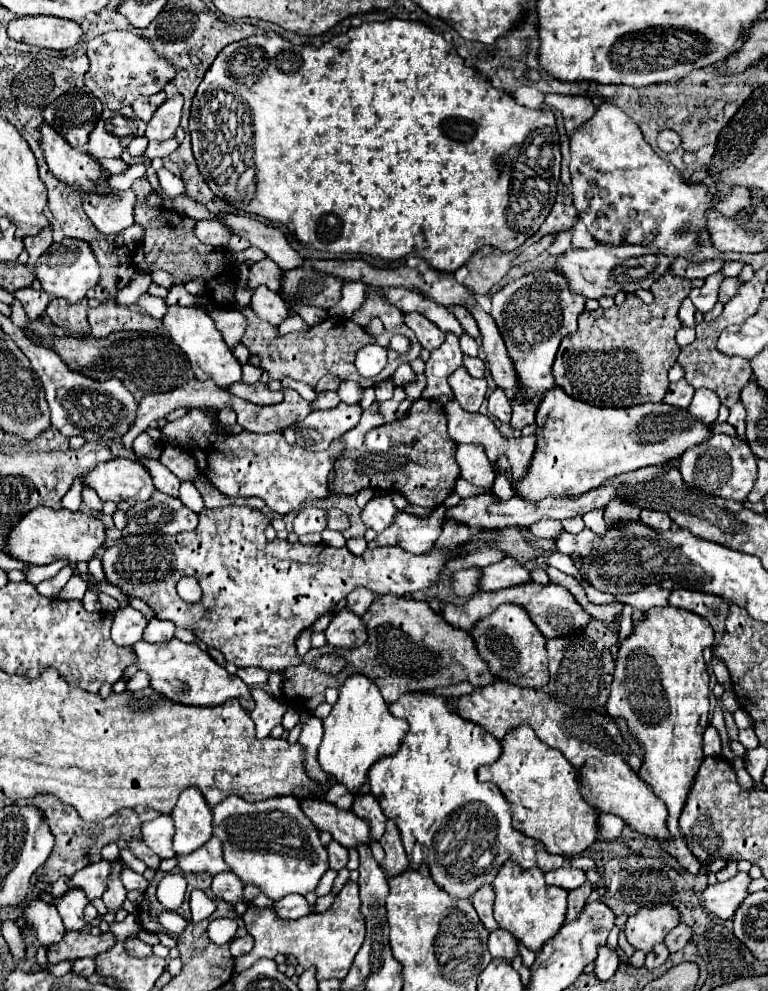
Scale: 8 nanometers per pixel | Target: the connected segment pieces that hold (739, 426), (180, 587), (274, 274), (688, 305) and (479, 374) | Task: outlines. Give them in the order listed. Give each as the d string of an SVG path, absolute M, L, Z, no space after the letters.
M741 400L737 404L731 406L731 414L729 414L729 420L727 420L731 426L735 426L735 430L739 432L741 438L745 438L745 408L741 404Z
M183 577L176 586L179 596L187 603L194 604L201 600L202 590L193 577Z
M269 258L261 260L261 262L255 262L251 266L251 272L249 272L249 278L245 282L247 288L257 288L257 286L267 286L269 290L281 290L279 286L283 284L283 270L277 268L277 264L273 264Z
M685 298L683 300L683 304L681 304L681 308L679 308L679 320L681 320L681 324L683 326L695 326L693 324L693 314L695 314L695 306L693 306L693 302L689 300L689 298Z
M465 356L463 366L467 368L467 372L469 372L473 378L483 378L483 376L485 376L485 362L479 360L479 358L469 358L469 356Z

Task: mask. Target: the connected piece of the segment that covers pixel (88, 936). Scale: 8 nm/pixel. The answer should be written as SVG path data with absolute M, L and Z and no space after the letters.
M65 932L59 944L49 946L47 962L57 964L61 960L79 960L79 958L95 958L101 952L113 948L115 936L111 932L93 936L91 932Z

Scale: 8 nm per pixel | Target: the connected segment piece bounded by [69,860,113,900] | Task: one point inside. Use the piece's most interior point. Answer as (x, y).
(92, 878)

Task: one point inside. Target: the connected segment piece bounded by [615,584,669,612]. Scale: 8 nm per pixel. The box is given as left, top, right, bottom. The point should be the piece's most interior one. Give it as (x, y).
(650, 596)

